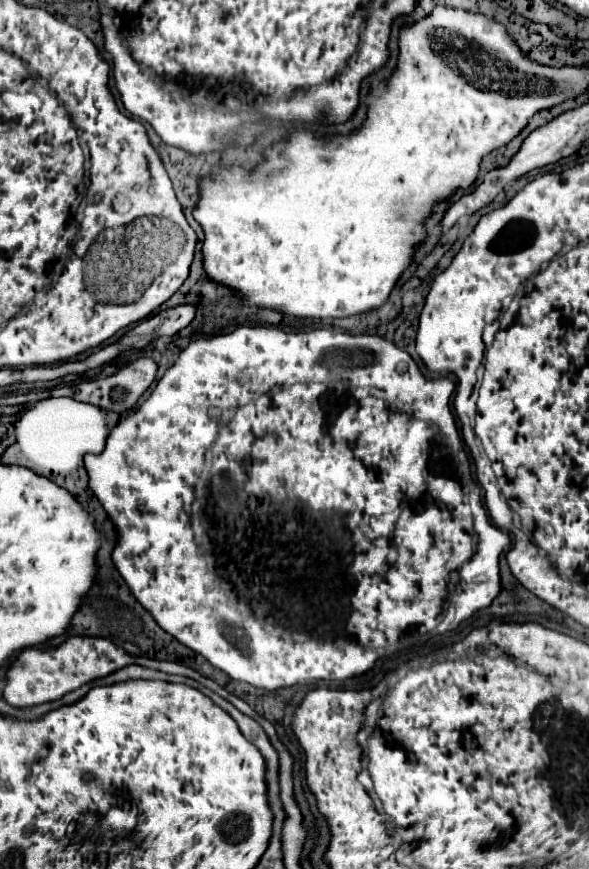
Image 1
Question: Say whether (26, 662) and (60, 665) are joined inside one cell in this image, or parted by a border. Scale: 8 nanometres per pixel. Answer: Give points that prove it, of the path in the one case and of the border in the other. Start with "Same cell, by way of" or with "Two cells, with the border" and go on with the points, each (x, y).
Same cell, by way of (44, 659)

